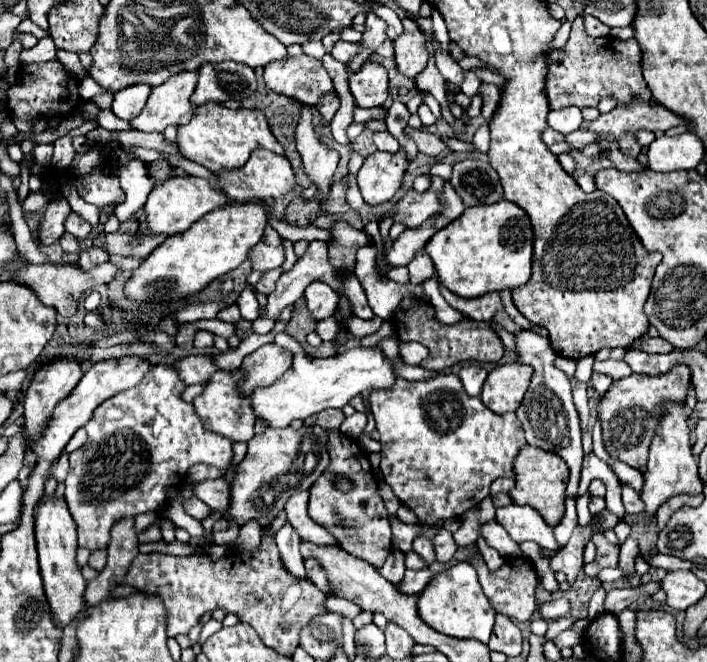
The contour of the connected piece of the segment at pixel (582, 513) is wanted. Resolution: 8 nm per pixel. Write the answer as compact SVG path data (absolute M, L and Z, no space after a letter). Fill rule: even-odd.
M585 493L585 495L581 495L579 499L577 499L577 517L579 517L579 523L577 523L577 527L579 529L587 529L589 525L591 525L591 511L587 509L587 505L589 505L589 493Z

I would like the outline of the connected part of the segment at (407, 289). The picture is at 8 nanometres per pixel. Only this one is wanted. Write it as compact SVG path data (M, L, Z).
M365 245L357 251L357 265L355 265L355 275L367 295L369 307L377 317L391 319L391 315L399 309L399 303L403 299L421 299L429 303L429 297L421 285L413 285L411 281L397 283L379 275L379 271L375 269L377 255L376 247Z

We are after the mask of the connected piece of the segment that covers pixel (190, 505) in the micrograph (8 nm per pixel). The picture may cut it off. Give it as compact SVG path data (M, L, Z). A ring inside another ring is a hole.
M189 497L187 501L183 501L183 507L185 507L185 511L187 511L191 517L195 517L195 519L199 519L199 521L203 521L203 519L211 513L211 509L209 509L201 499L197 499L197 497Z

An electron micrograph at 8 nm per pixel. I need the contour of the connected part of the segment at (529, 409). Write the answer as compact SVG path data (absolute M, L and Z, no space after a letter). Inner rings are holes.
M521 329L519 333L515 333L515 345L517 345L517 355L519 355L521 363L529 363L533 367L531 385L529 385L519 409L515 411L525 429L525 439L533 447L559 455L569 465L571 485L567 485L565 495L577 499L579 481L581 481L581 465L583 465L583 449L581 449L579 415L577 415L577 409L573 405L573 397L571 397L571 381L561 369L555 367L557 355L547 337Z

